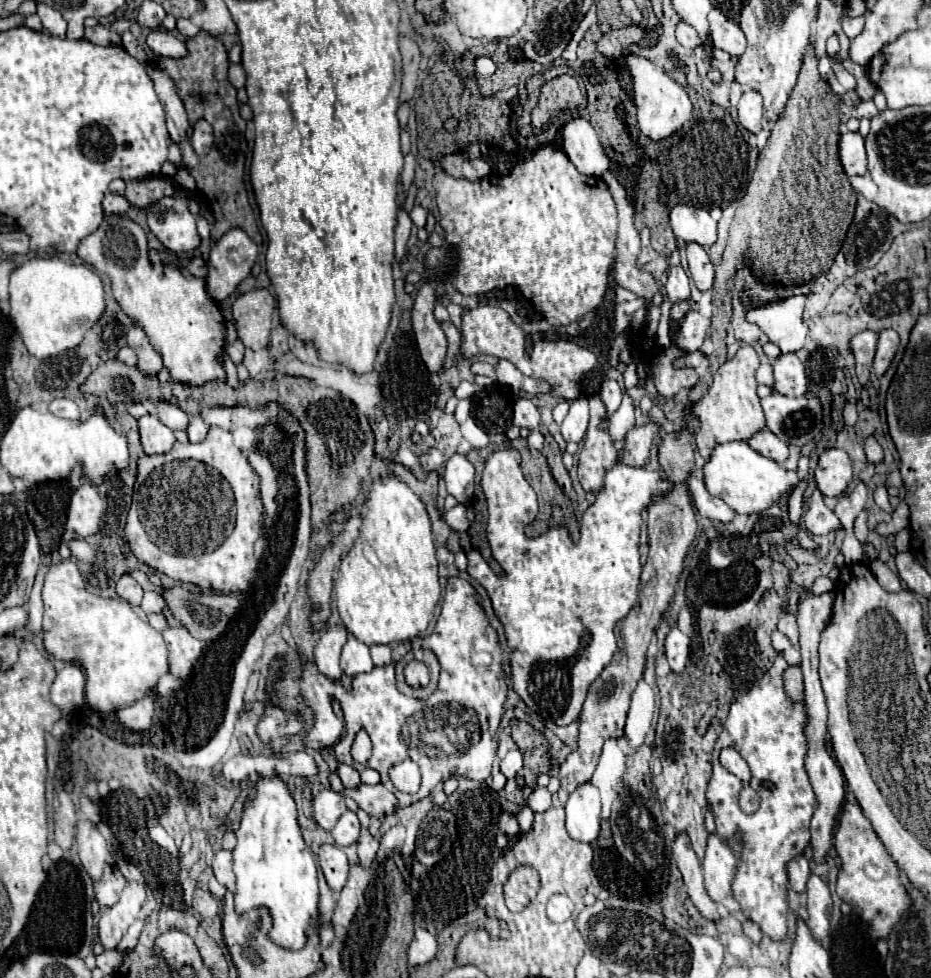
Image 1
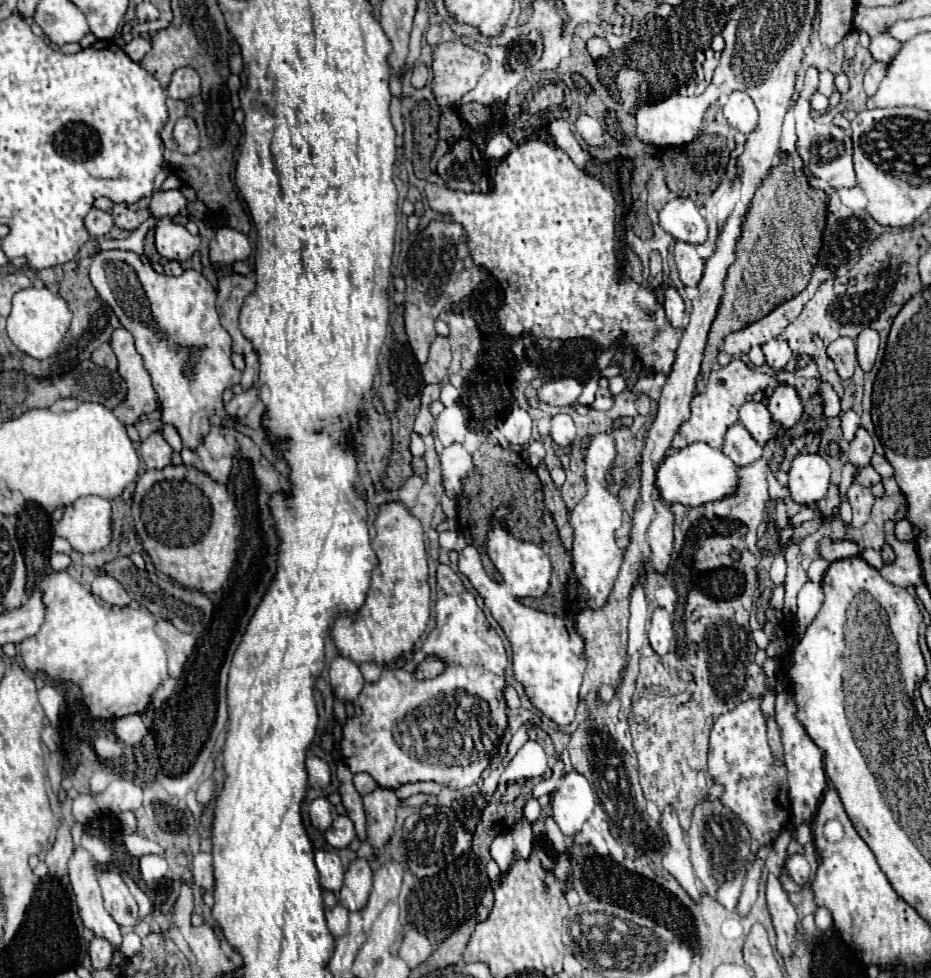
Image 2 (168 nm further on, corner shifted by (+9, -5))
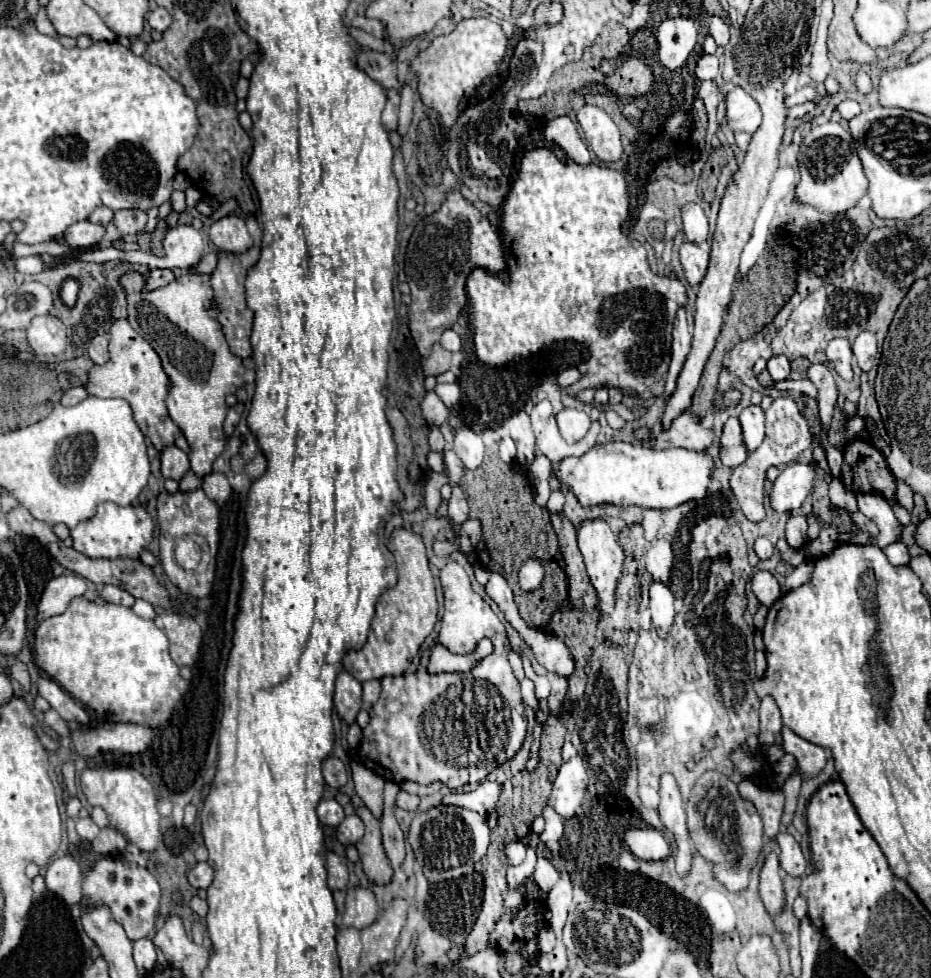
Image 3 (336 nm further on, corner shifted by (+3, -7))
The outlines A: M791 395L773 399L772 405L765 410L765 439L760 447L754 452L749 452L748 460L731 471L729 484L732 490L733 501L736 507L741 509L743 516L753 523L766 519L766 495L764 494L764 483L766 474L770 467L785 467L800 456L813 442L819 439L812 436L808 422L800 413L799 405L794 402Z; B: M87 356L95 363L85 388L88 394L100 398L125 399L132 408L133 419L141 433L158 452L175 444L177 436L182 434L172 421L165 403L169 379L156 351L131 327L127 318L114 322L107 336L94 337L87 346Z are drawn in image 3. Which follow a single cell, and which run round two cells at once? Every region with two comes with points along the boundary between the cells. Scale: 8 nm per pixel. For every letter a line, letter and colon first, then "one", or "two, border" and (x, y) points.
A: one
B: two, border (107, 336), (109, 358), (105, 363), (95, 365)

